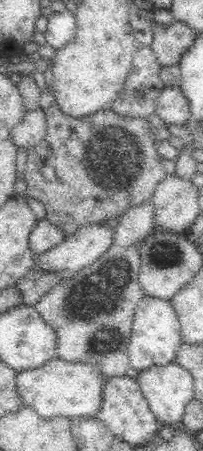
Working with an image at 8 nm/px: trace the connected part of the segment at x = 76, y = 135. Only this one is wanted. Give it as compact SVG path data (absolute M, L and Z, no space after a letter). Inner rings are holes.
M52 102L44 109L46 113L46 135L28 149L24 178L26 193L43 203L47 217L65 234L73 234L80 226L121 218L123 213L154 195L158 183L167 175L161 155L161 139L155 135L153 123L147 118L132 118L121 115L109 107L94 111L88 119L65 115L61 108Z

